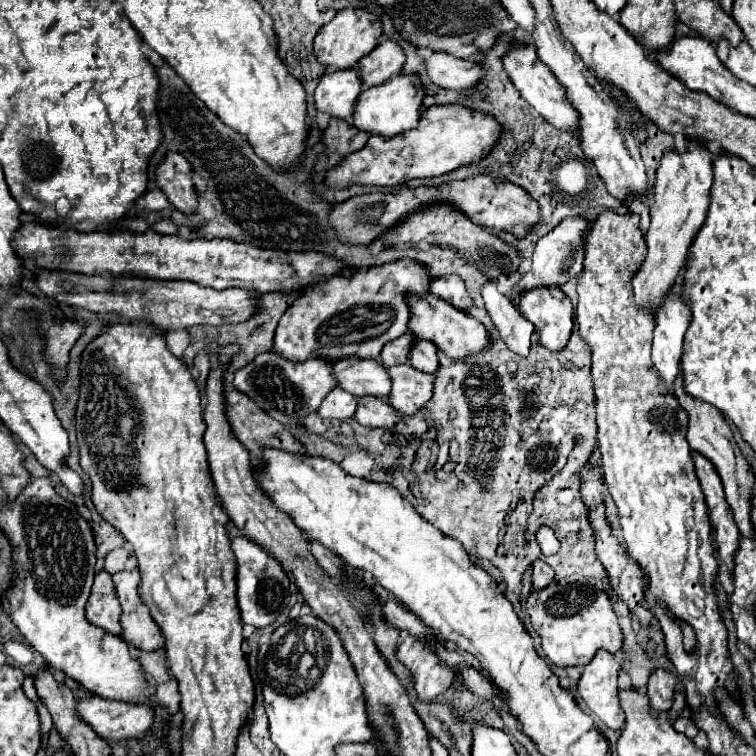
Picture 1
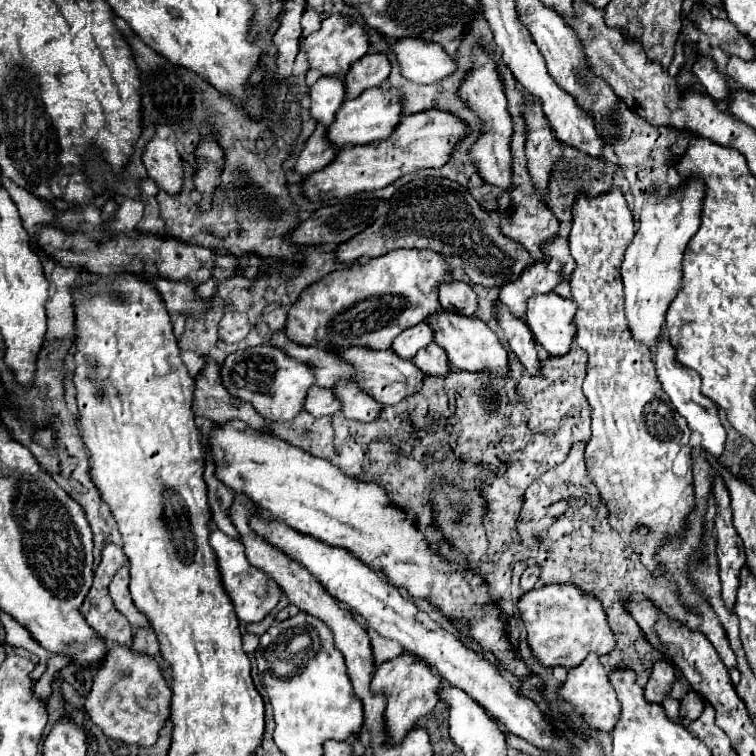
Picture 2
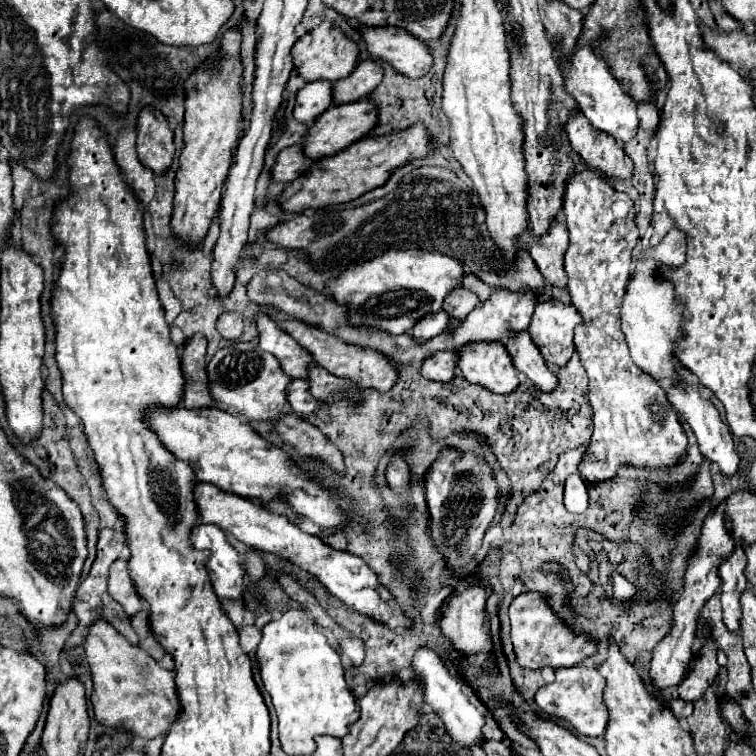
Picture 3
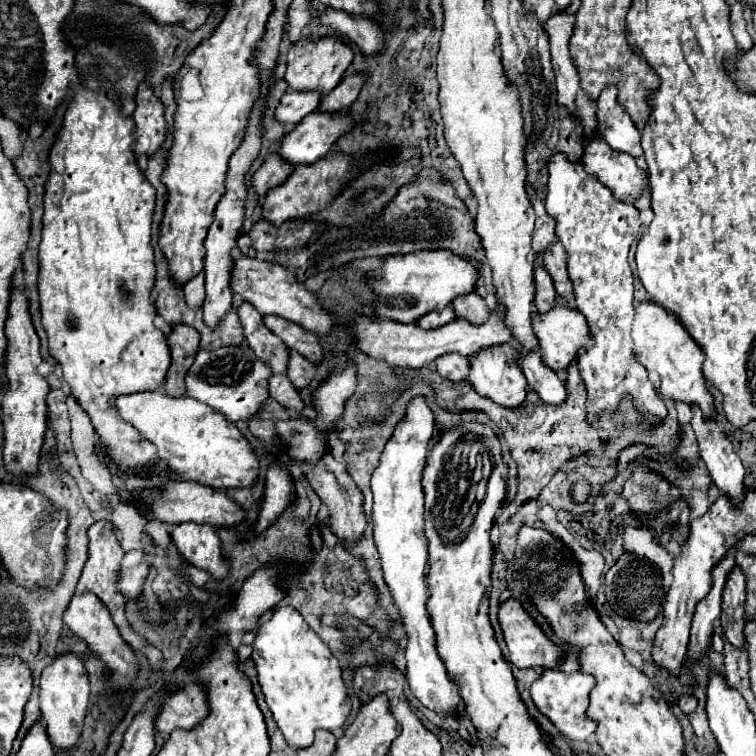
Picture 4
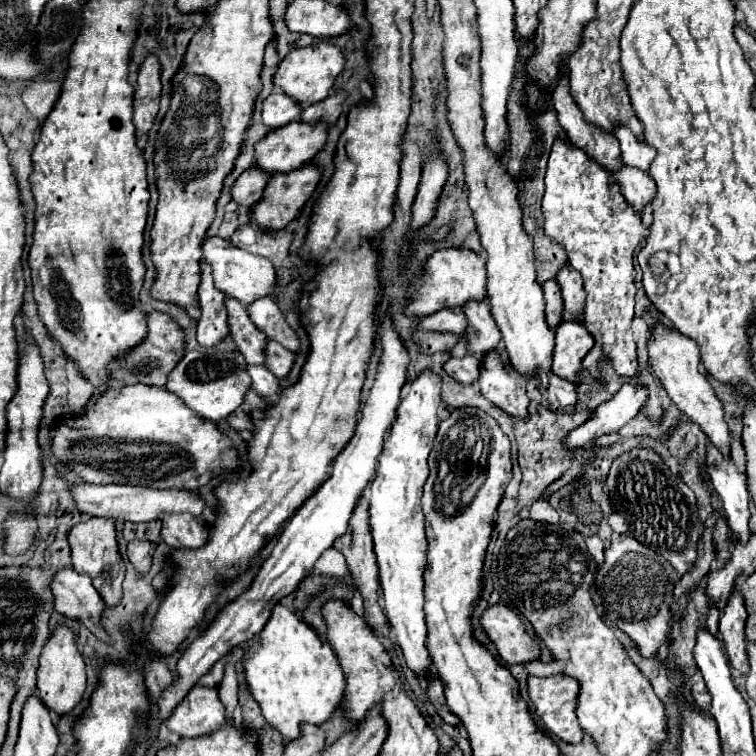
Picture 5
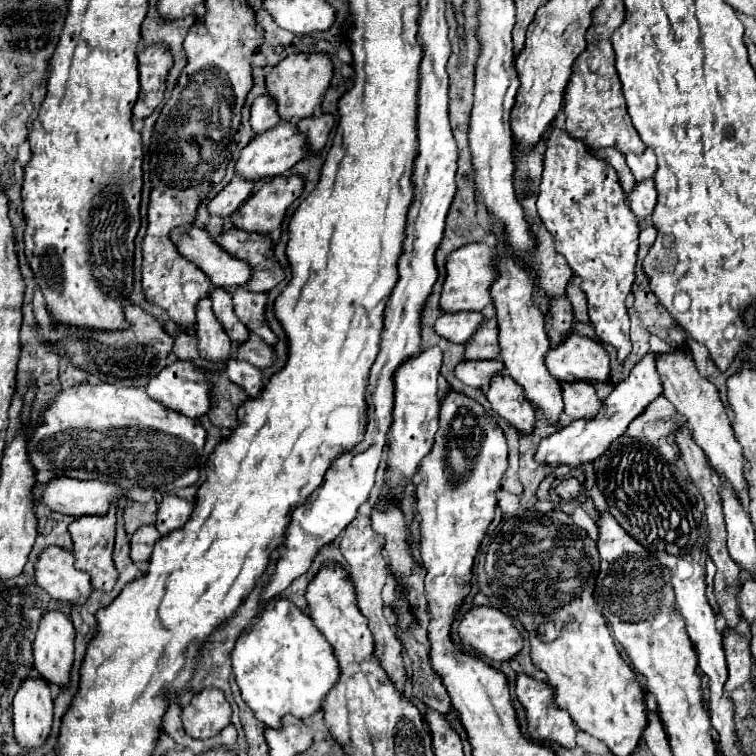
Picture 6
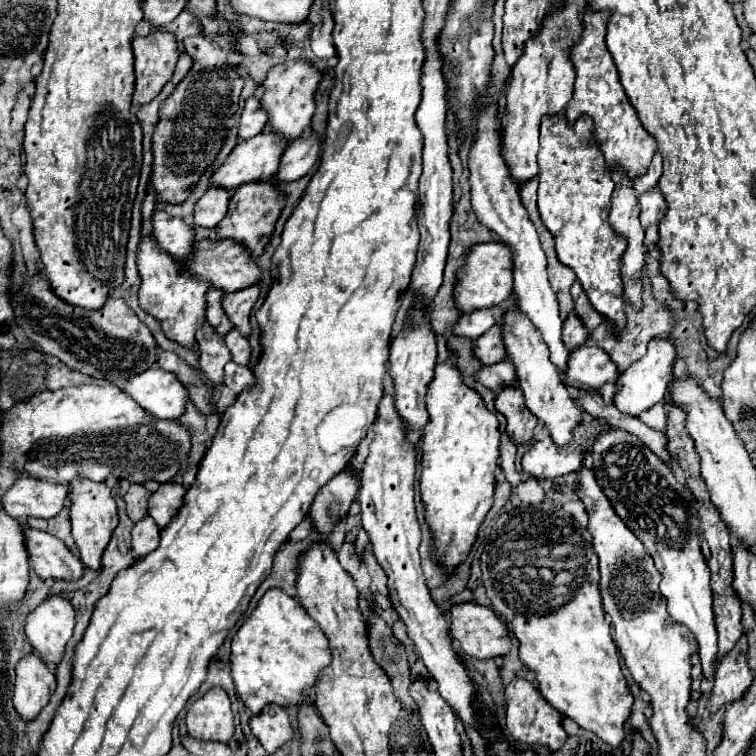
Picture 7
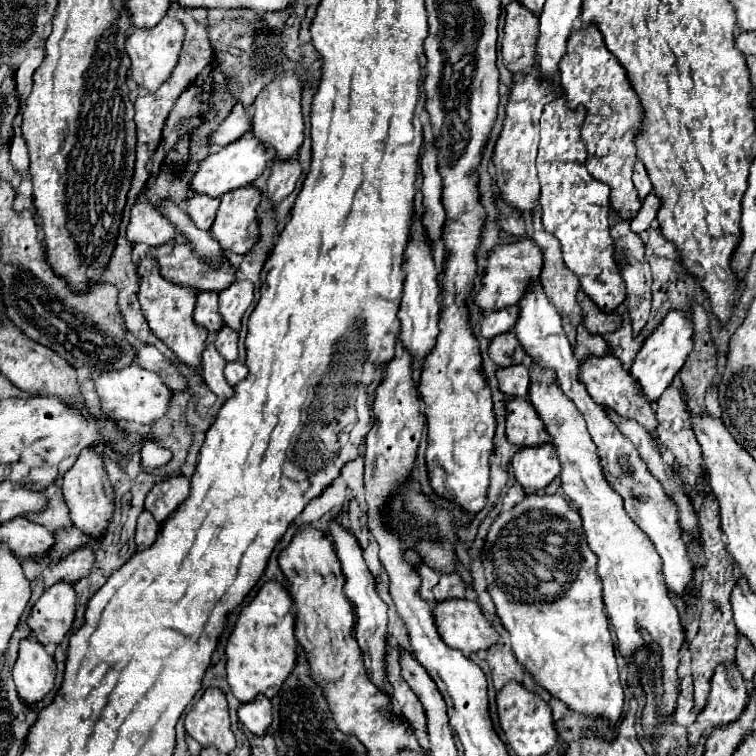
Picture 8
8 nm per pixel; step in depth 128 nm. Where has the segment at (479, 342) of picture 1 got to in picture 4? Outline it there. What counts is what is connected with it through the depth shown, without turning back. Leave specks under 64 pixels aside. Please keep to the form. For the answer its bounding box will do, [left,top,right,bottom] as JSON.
[468,344,528,408]

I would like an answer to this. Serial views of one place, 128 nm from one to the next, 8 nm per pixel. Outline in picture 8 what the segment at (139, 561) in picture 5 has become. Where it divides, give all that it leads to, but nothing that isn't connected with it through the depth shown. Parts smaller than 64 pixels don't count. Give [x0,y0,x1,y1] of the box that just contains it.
[136,512,160,548]

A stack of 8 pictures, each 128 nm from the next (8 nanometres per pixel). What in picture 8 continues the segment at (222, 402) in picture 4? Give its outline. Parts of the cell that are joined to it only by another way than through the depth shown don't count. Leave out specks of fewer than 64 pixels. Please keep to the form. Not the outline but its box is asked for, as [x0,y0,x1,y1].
[94,366,172,426]

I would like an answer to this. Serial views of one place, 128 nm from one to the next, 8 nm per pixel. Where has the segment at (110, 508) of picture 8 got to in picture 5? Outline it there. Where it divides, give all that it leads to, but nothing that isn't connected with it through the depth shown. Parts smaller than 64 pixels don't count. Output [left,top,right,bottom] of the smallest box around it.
[70,520,126,606]

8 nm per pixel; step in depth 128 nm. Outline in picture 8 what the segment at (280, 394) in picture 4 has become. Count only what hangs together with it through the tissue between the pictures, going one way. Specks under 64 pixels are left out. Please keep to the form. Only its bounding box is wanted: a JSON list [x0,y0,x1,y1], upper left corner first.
[224,362,248,386]

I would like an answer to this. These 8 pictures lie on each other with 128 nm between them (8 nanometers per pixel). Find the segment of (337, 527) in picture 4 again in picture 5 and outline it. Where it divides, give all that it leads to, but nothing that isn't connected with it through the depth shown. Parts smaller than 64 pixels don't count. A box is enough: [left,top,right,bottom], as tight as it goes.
[334,494,390,636]

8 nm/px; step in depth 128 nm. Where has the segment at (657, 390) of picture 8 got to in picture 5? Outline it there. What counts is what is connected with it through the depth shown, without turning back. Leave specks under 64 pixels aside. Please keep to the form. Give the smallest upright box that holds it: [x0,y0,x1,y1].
[566,384,648,448]

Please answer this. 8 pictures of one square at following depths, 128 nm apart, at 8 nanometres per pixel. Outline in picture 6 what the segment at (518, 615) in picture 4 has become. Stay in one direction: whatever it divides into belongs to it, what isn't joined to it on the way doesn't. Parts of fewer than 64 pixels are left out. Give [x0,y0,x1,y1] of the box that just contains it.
[460,606,524,662]

